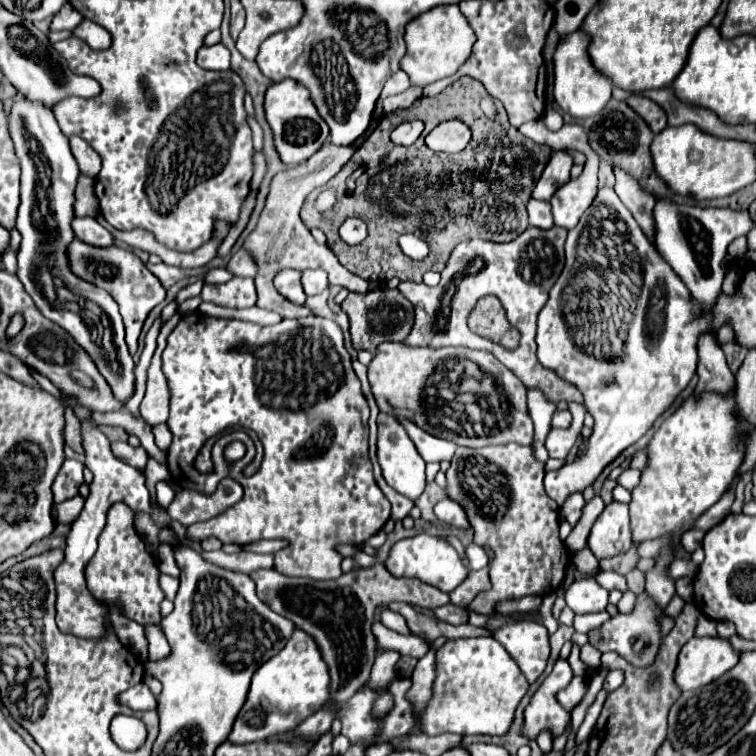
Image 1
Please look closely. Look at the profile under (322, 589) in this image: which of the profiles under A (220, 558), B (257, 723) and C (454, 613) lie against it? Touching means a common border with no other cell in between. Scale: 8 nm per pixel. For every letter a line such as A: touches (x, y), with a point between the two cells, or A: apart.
A: touches (261, 568)
B: touches (322, 658)
C: touches (441, 606)

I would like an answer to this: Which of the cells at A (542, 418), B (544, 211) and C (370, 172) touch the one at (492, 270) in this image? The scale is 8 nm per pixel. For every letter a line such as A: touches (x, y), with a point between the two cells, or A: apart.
A: touches (543, 394)
B: touches (541, 228)
C: touches (483, 239)

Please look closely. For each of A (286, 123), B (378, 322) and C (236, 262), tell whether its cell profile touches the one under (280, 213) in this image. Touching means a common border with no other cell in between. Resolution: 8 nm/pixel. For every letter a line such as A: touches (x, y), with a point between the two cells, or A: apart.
A: touches (311, 156)
B: touches (360, 292)
C: touches (254, 258)

